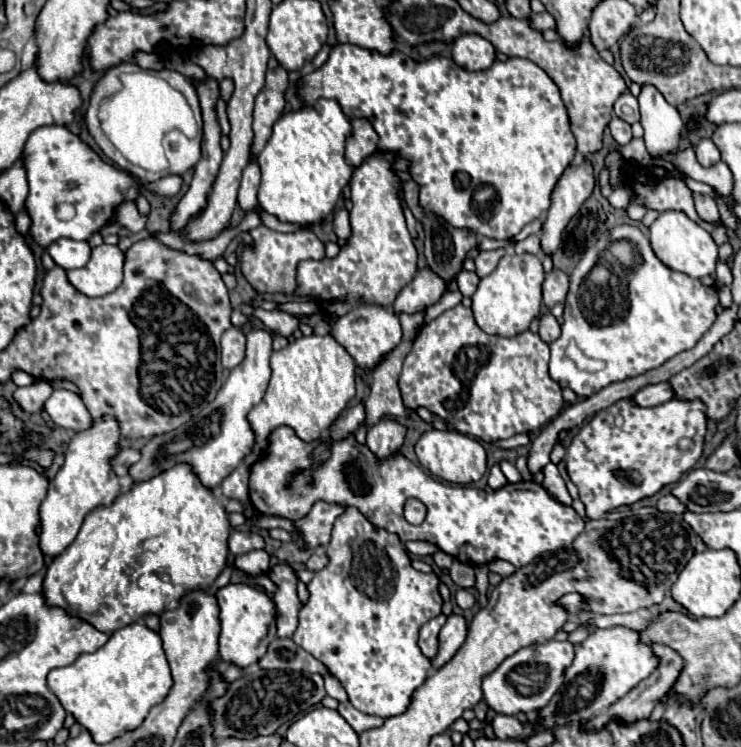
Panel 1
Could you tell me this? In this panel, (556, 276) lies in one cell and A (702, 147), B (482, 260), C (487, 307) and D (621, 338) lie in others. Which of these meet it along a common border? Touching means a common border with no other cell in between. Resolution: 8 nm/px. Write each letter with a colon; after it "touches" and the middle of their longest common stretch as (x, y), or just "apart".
A: apart
B: apart
C: touches (541, 288)
D: touches (568, 289)

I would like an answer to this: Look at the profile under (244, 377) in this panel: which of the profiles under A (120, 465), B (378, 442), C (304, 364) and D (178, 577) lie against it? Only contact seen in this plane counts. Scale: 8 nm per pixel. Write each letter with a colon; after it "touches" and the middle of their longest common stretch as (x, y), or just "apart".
A: touches (134, 463)
B: apart
C: touches (255, 405)
D: touches (174, 465)

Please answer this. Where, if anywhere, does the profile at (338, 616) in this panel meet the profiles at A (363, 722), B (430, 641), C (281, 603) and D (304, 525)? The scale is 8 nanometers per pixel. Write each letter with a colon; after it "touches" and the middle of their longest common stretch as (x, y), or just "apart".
A: touches (363, 711)
B: touches (418, 636)
C: touches (297, 621)
D: touches (332, 527)

